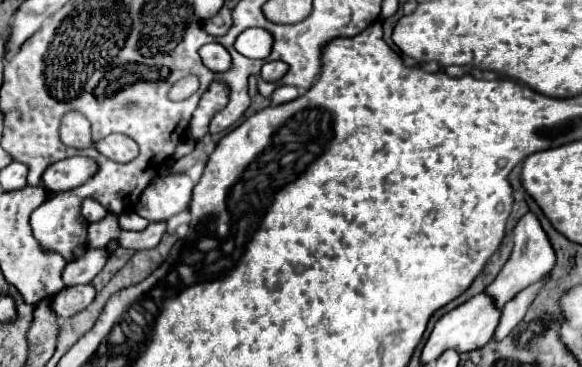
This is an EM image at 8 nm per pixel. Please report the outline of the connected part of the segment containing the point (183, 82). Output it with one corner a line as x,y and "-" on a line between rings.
187,75
183,79
179,79
171,91
169,91
169,99
171,101
183,101
187,97
191,97
195,91
199,89
199,79
195,75

